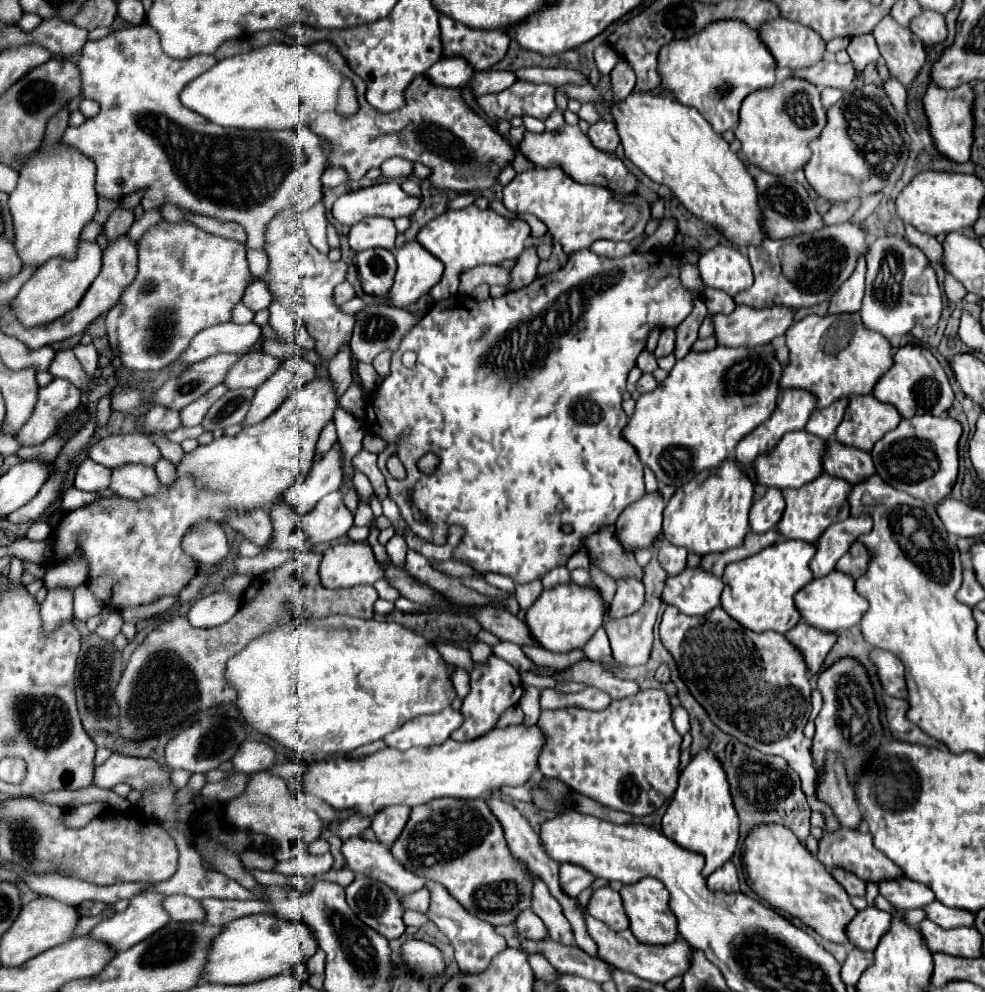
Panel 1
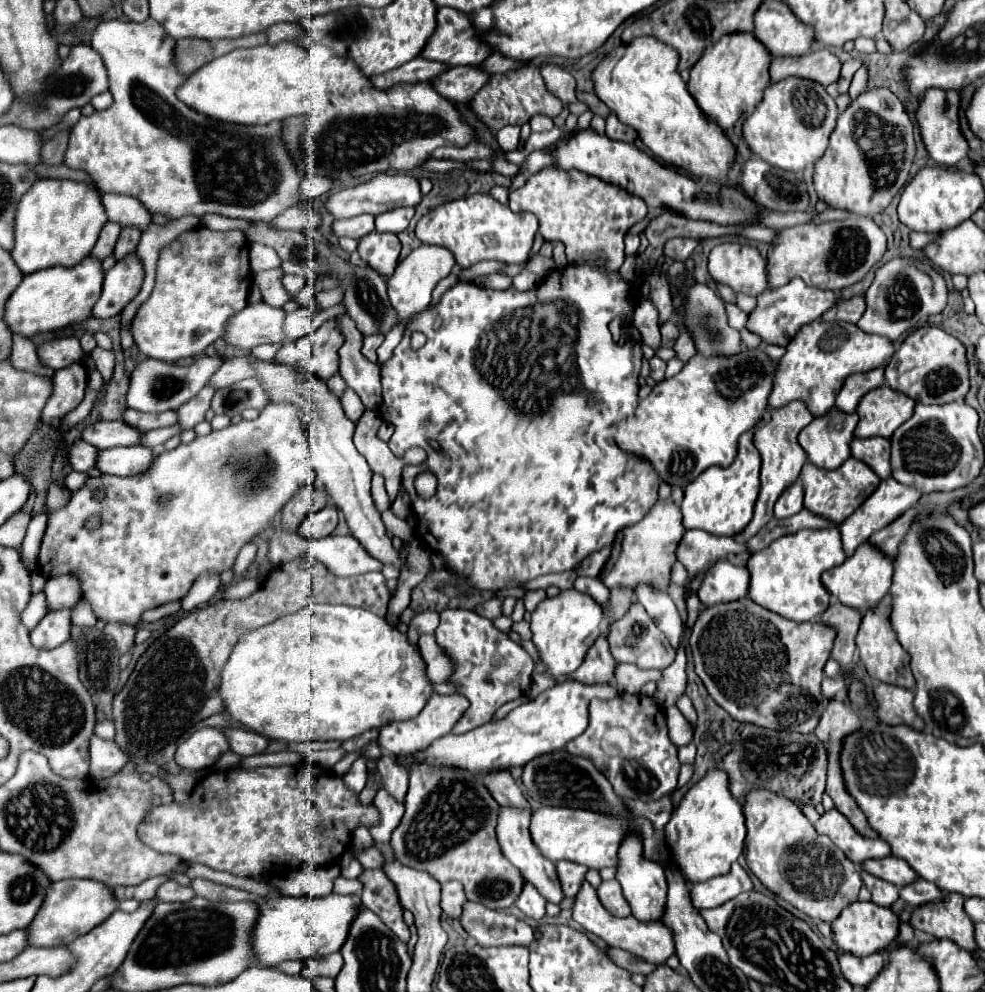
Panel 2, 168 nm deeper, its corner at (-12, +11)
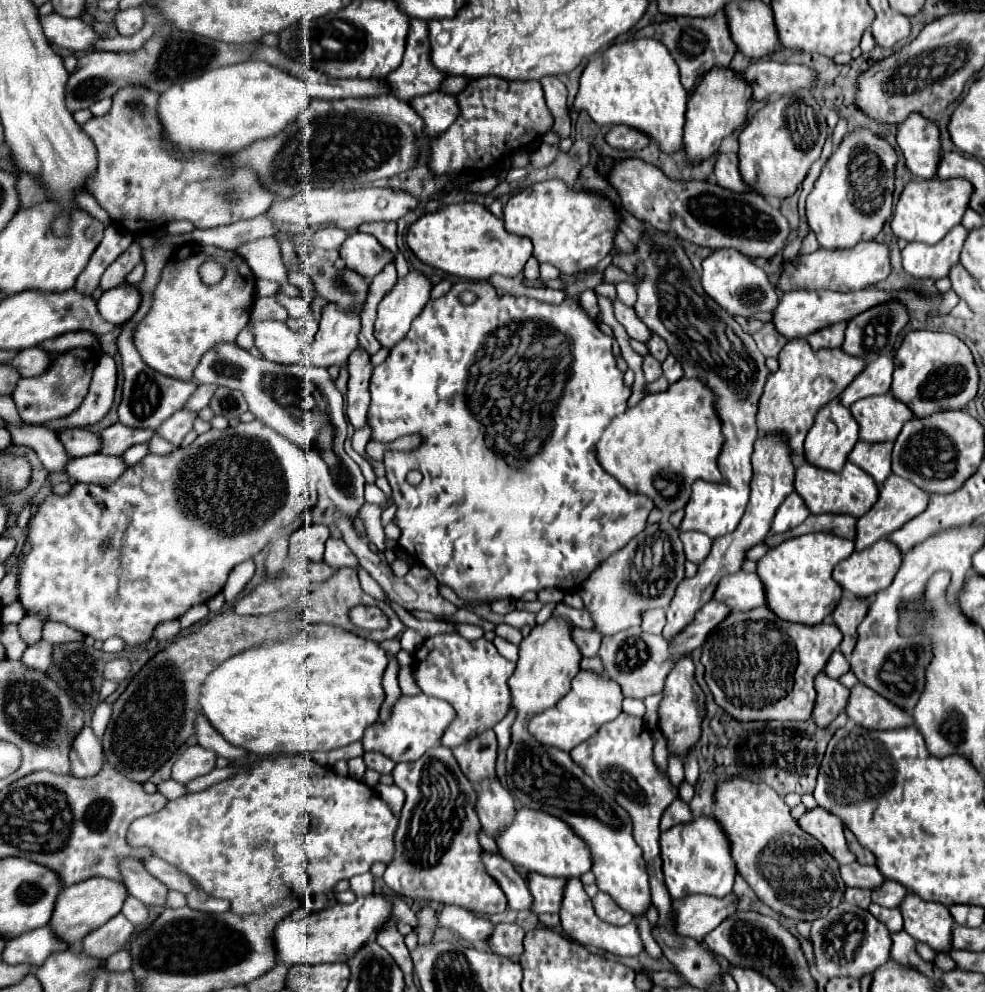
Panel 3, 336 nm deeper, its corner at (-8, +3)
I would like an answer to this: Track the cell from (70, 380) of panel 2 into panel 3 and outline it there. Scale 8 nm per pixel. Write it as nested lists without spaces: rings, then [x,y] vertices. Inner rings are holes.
[[[72,349],[72,351],[60,353],[54,365],[50,367],[50,371],[46,371],[44,375],[22,379],[16,385],[16,391],[12,395],[20,417],[26,423],[42,425],[76,411],[76,407],[80,407],[80,403],[84,401],[84,395],[88,393],[88,385],[90,385],[92,371],[98,357],[100,357],[100,351],[96,349]]]

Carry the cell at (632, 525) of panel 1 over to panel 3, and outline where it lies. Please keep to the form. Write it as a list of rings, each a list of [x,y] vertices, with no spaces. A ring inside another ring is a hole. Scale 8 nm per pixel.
[[[660,521],[648,525],[626,547],[612,553],[592,575],[578,587],[584,607],[592,613],[594,631],[602,635],[614,635],[632,625],[640,625],[642,613],[654,607],[668,607],[676,585],[684,579],[684,551],[678,537],[678,529]]]

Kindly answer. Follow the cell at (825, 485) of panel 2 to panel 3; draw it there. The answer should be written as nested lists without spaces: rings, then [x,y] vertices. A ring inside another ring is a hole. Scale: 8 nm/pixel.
[[[806,461],[802,465],[798,463],[794,487],[796,487],[796,493],[804,499],[810,513],[814,513],[814,515],[834,513],[834,515],[854,515],[858,519],[878,499],[878,487],[876,487],[874,479],[850,461],[844,465],[844,469],[840,473],[830,473],[830,471],[818,469],[814,465],[808,465]]]

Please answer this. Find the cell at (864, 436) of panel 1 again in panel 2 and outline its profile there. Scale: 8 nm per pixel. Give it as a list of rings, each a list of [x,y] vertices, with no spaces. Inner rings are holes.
[[[888,385],[876,387],[868,391],[856,407],[860,417],[854,435],[856,437],[870,437],[880,435],[890,439],[892,433],[910,419],[914,413],[916,401],[904,393],[890,389]]]

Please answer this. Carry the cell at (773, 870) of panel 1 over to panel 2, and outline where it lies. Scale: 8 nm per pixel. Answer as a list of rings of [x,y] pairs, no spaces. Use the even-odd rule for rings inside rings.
[[[760,787],[758,791],[750,791],[744,797],[742,811],[746,817],[746,831],[748,831],[748,835],[746,835],[746,863],[766,889],[770,889],[774,895],[788,901],[792,907],[806,913],[814,921],[820,919],[826,923],[834,921],[844,907],[858,901],[858,889],[862,885],[858,867],[828,837],[816,833],[814,825],[808,821],[808,817],[804,817],[798,803],[794,803],[792,799],[788,799],[784,795],[776,795],[774,791]],[[794,845],[800,845],[800,849],[790,851]]]

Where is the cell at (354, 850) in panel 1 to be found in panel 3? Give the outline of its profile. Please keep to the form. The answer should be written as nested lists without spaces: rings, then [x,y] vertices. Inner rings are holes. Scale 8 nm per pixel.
[[[420,905],[420,909],[416,911],[416,917],[418,917],[418,927],[416,927],[418,943],[420,945],[432,943],[434,931],[438,927],[438,913],[428,905]]]

